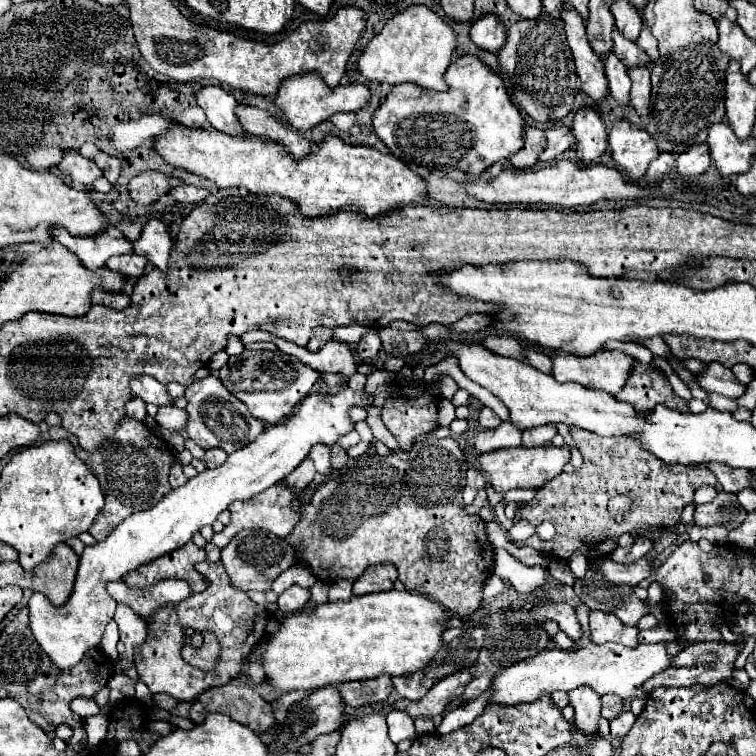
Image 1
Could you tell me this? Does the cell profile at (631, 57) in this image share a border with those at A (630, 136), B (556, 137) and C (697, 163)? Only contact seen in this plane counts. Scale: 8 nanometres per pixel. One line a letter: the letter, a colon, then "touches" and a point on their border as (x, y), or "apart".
A: apart
B: apart
C: apart

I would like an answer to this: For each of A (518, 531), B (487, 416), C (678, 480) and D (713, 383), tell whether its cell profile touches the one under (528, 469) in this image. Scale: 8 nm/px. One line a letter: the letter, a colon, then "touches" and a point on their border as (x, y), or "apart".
A: apart
B: apart
C: touches (549, 481)
D: apart

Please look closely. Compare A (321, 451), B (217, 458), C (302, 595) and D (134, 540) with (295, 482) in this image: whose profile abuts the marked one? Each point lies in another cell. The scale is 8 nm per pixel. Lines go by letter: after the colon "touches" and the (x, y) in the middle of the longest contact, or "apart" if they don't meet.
A: touches (313, 463)
B: apart
C: apart
D: touches (293, 469)

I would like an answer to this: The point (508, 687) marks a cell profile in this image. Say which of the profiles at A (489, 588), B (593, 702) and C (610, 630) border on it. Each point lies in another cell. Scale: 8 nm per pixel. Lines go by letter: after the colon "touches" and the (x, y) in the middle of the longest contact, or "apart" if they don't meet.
A: apart
B: touches (589, 687)
C: touches (617, 643)

